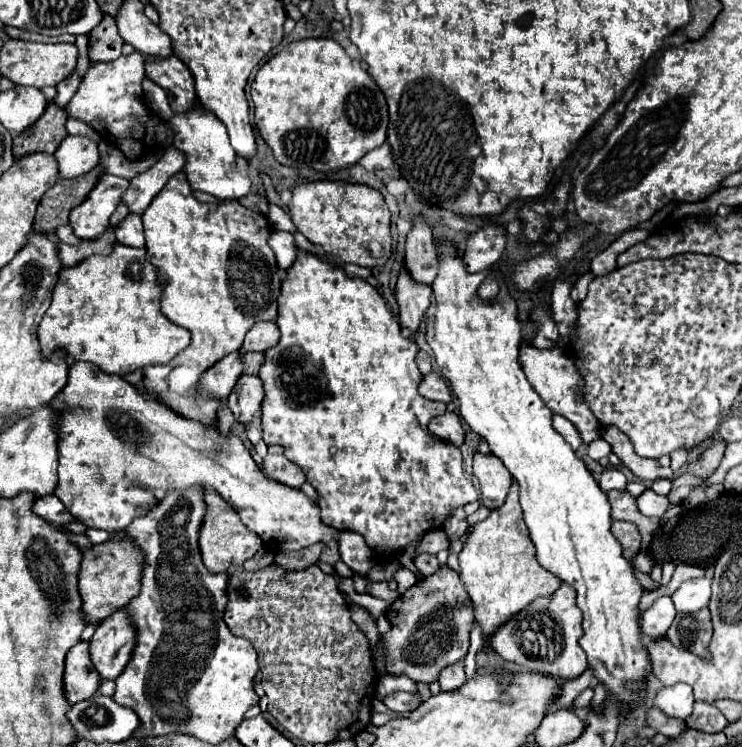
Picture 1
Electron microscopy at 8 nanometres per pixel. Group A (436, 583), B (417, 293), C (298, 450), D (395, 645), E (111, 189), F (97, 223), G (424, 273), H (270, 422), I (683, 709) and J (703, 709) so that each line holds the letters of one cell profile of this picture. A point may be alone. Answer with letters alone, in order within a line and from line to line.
A D
B
C H
E F
G
I
J

